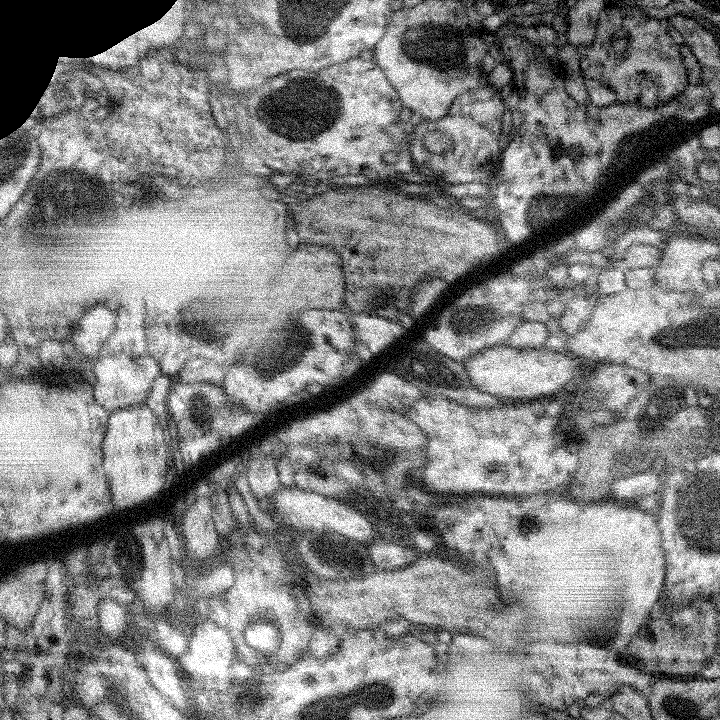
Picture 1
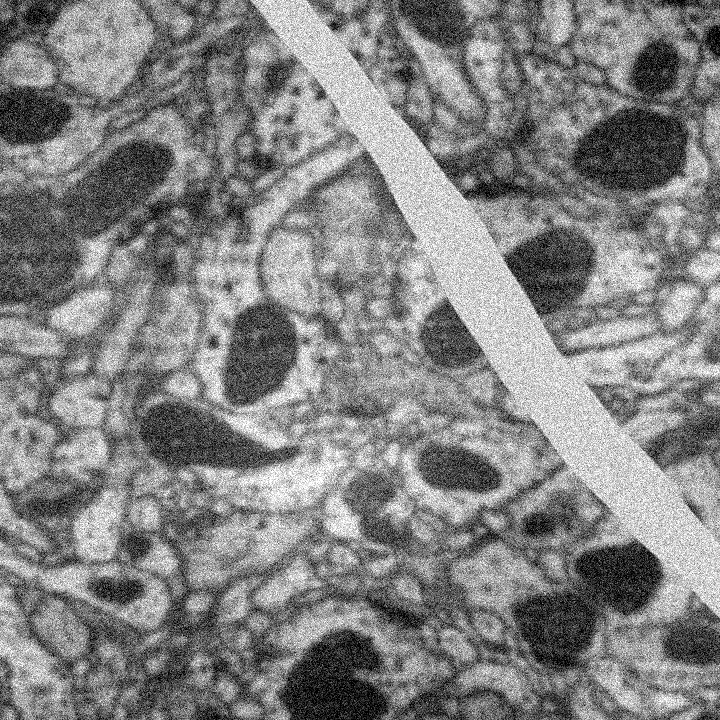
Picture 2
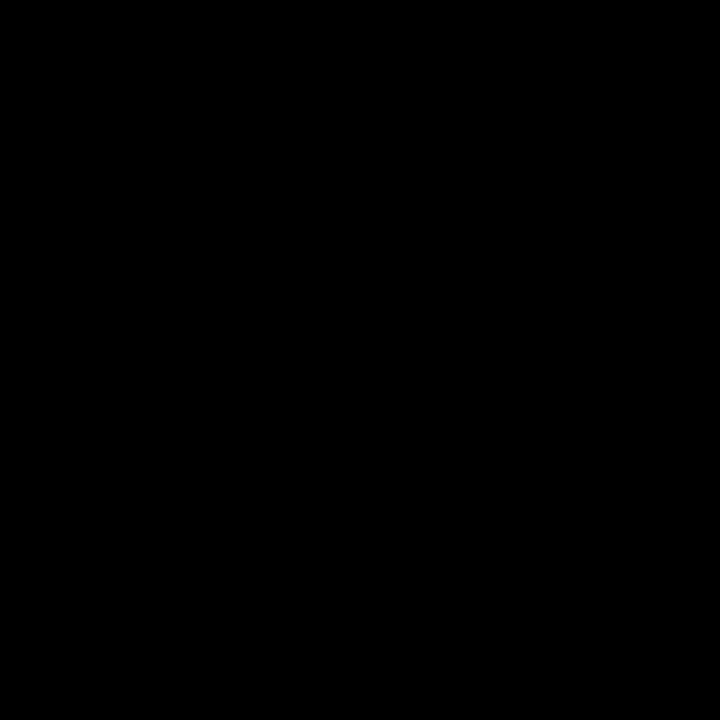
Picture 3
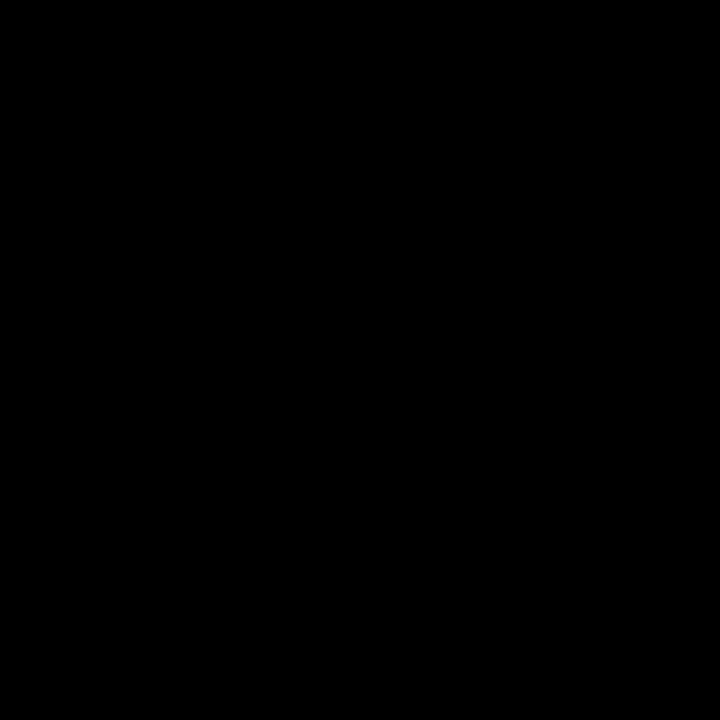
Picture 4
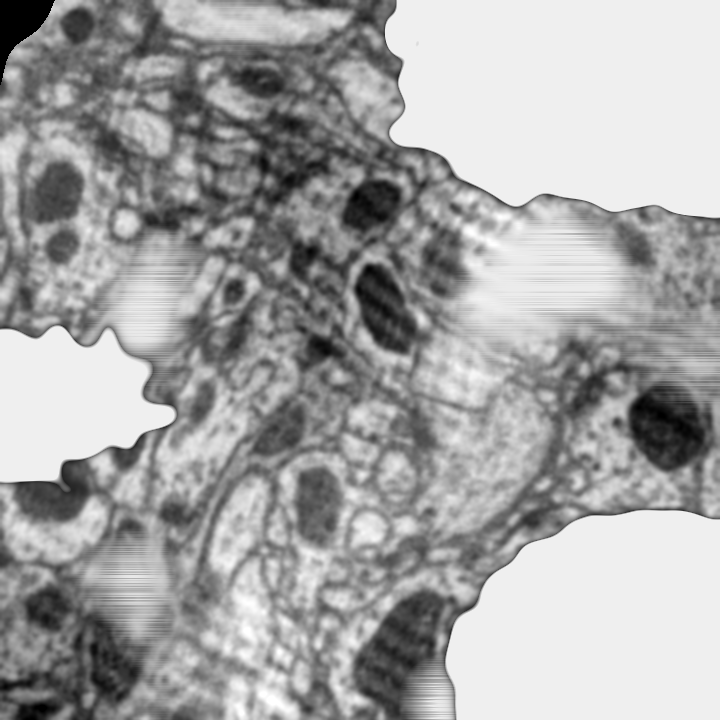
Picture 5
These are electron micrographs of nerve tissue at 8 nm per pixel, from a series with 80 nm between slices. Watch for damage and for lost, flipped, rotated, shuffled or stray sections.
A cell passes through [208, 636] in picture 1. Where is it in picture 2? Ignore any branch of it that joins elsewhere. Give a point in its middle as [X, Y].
[297, 577]

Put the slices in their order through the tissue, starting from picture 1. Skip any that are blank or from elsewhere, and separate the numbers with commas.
1, 5, 2

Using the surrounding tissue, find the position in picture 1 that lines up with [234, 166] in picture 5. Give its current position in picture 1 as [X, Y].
[212, 531]

